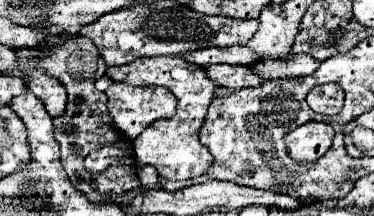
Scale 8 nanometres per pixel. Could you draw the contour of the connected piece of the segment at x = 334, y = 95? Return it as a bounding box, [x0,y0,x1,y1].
[308,83,344,115]

